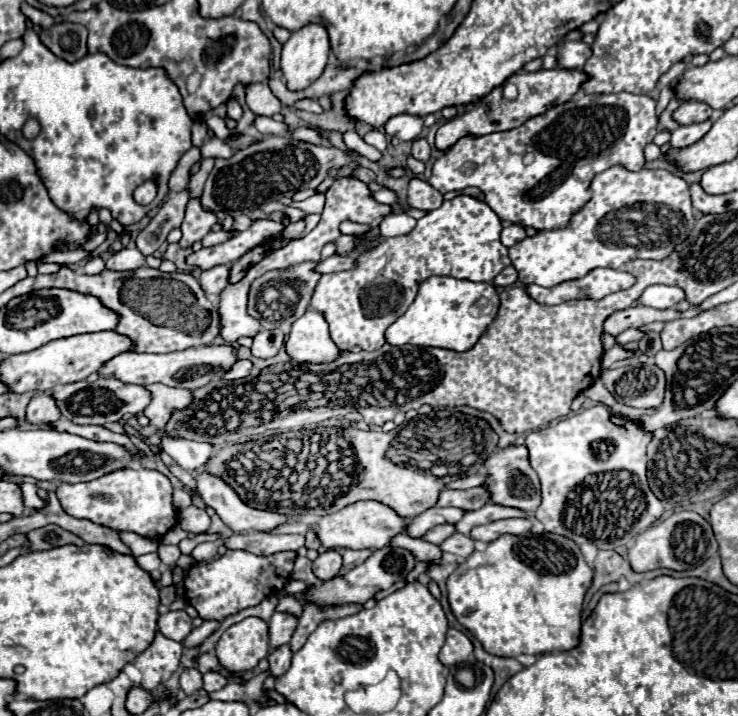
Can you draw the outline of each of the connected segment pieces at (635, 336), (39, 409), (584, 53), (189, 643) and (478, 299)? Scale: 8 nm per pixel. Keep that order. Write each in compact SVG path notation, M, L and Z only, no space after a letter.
M630 328L630 330L626 330L626 332L622 332L620 336L616 336L616 342L618 344L628 344L628 342L638 342L642 336L644 336L646 332L642 332L642 330L636 330L636 328Z
M44 392L30 400L26 408L26 420L36 426L44 426L60 418L60 410L56 410L56 402L52 402L52 394Z
M564 42L558 52L560 68L582 68L584 62L592 56L592 46L586 42Z
M208 620L208 622L204 622L200 628L194 628L186 638L184 638L184 646L186 648L196 648L196 646L200 646L214 630L218 630L218 622L212 622L212 620Z
M432 276L420 284L418 296L406 314L386 330L386 342L392 346L414 344L464 352L480 340L484 330L488 330L498 308L500 298L492 284Z

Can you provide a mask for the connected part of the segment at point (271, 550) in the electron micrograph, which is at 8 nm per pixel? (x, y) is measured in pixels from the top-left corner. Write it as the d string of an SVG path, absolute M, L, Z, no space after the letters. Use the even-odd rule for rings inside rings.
M246 532L234 534L224 542L230 550L248 550L252 554L276 554L282 550L298 550L304 546L302 534L270 534L270 532Z

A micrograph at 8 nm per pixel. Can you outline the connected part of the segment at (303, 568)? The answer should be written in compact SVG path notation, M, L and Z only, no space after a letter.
M298 558L296 560L296 566L294 566L294 572L292 572L292 580L304 580L308 586L310 584L316 584L318 578L312 572L312 560Z

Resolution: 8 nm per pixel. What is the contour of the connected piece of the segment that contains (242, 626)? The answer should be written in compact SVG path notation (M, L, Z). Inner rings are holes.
M246 618L230 626L216 644L216 658L230 674L254 670L268 656L268 624L260 618Z

